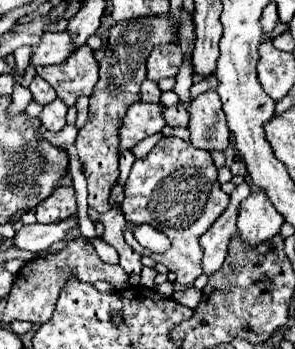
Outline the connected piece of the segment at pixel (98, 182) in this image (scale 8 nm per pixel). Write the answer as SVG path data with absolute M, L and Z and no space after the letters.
M151 16L143 20L129 20L125 24L115 24L109 30L107 52L99 64L99 82L93 88L91 104L89 104L89 120L79 130L75 140L77 156L83 162L83 174L87 178L89 188L89 206L99 213L105 213L109 204L111 188L119 178L119 128L123 124L123 116L127 108L141 100L141 82L145 80L145 62L149 52L161 44L171 42L171 22L167 16Z

